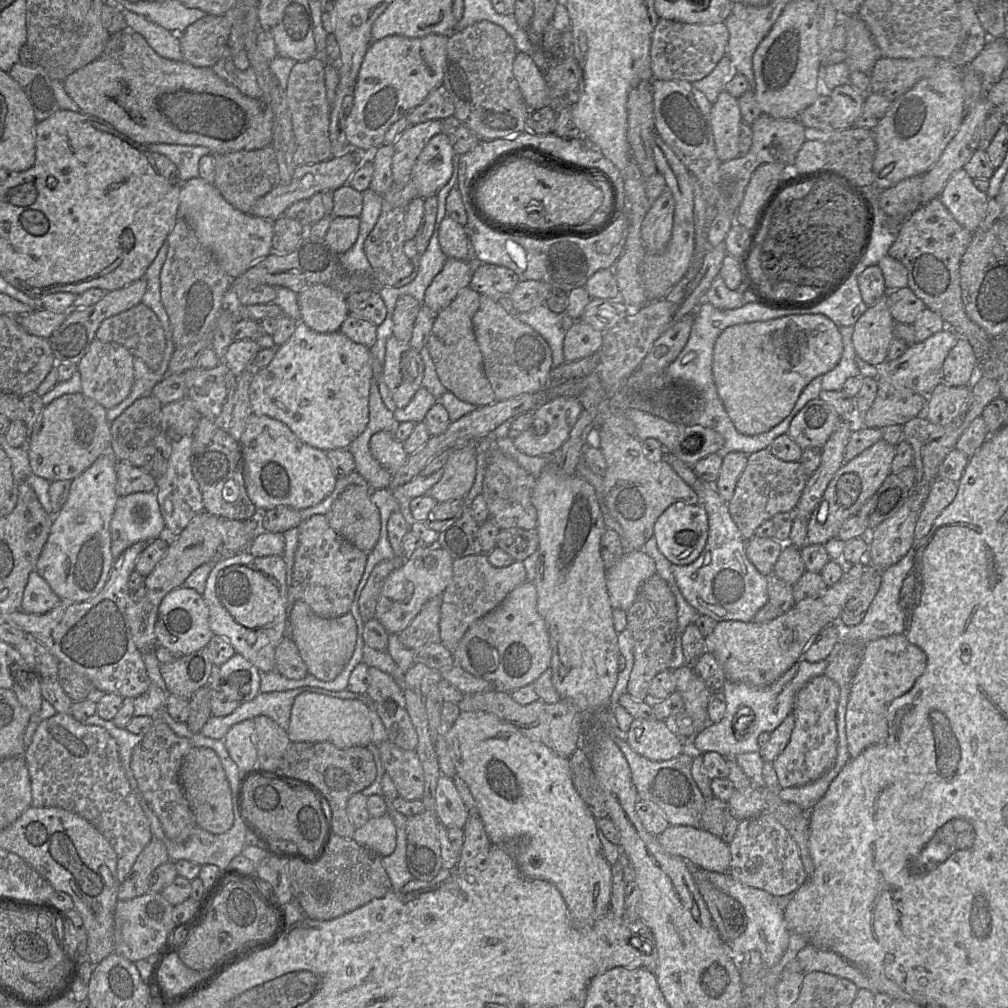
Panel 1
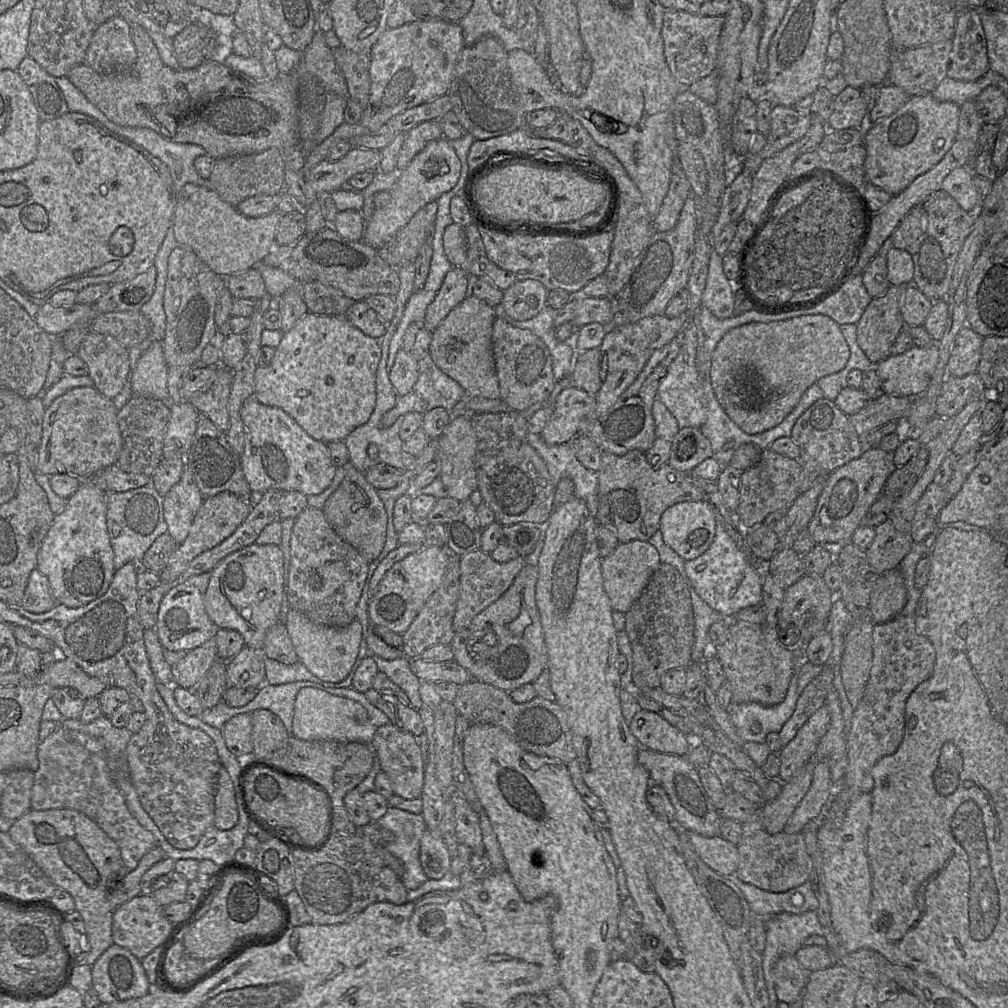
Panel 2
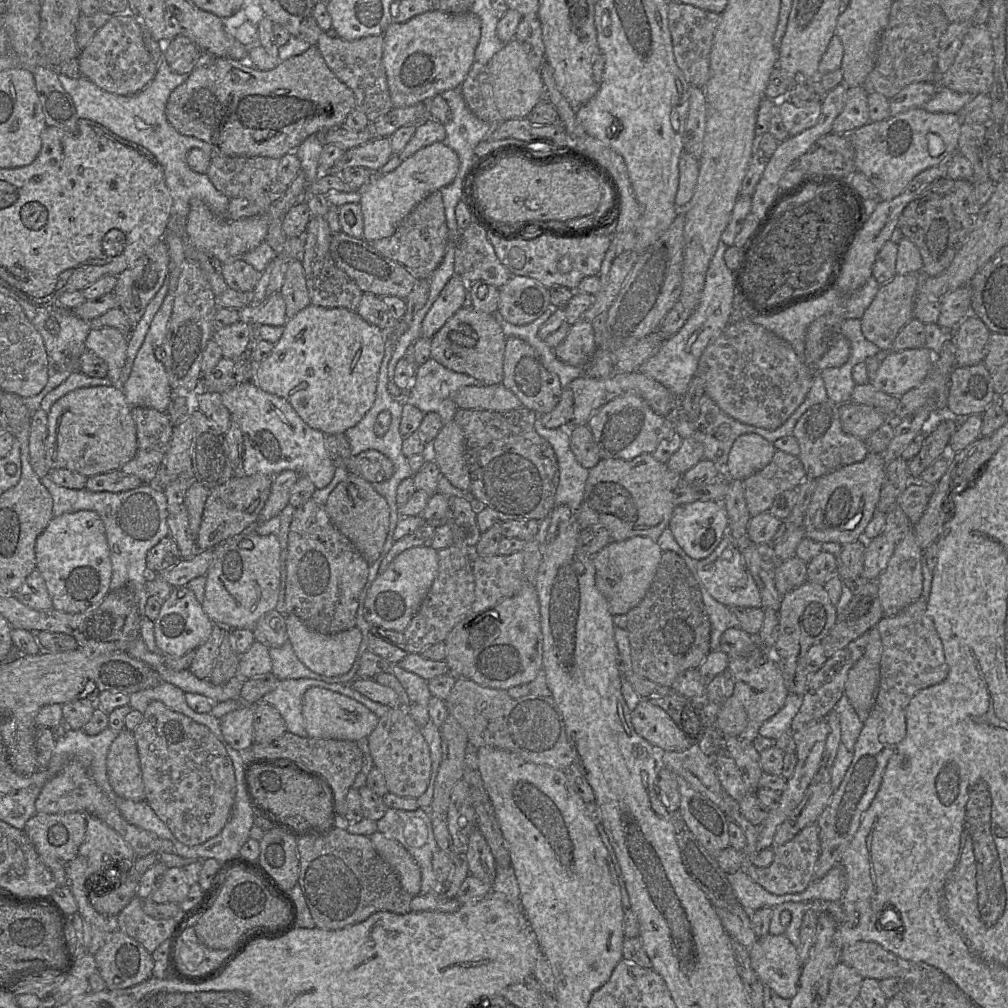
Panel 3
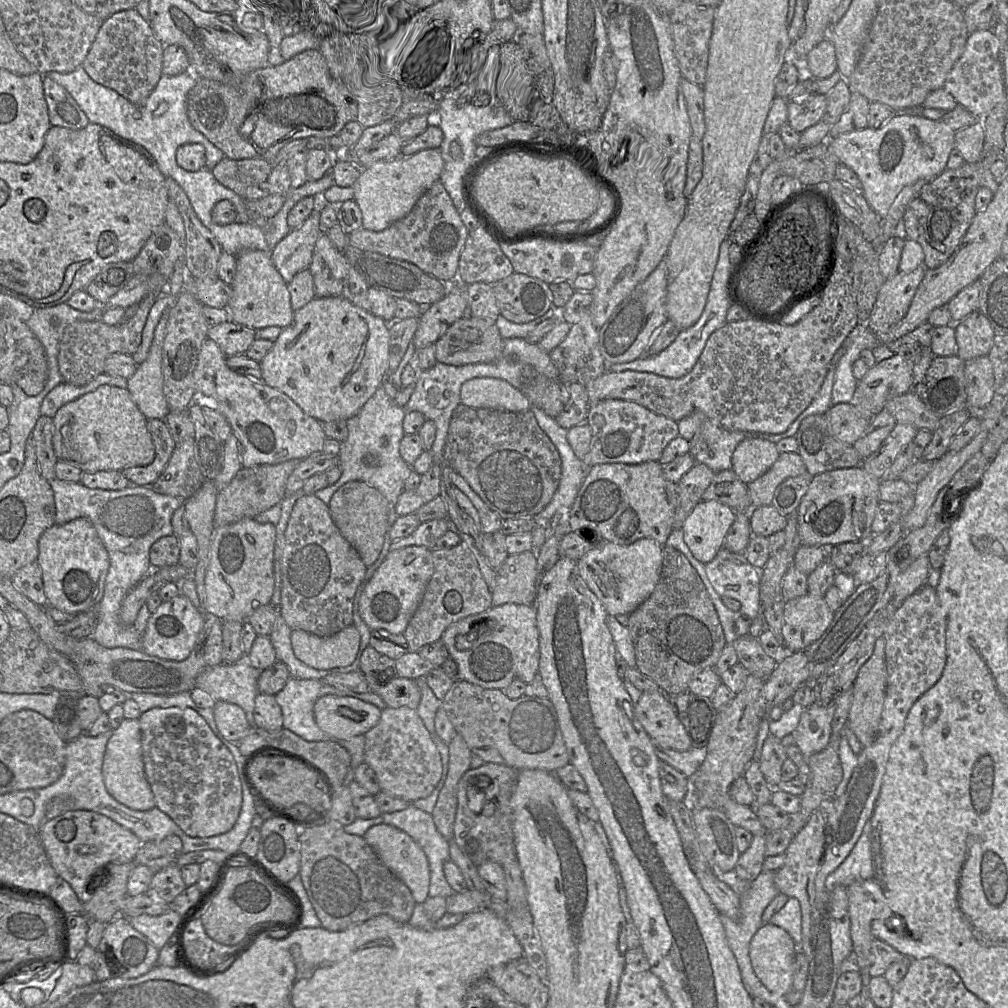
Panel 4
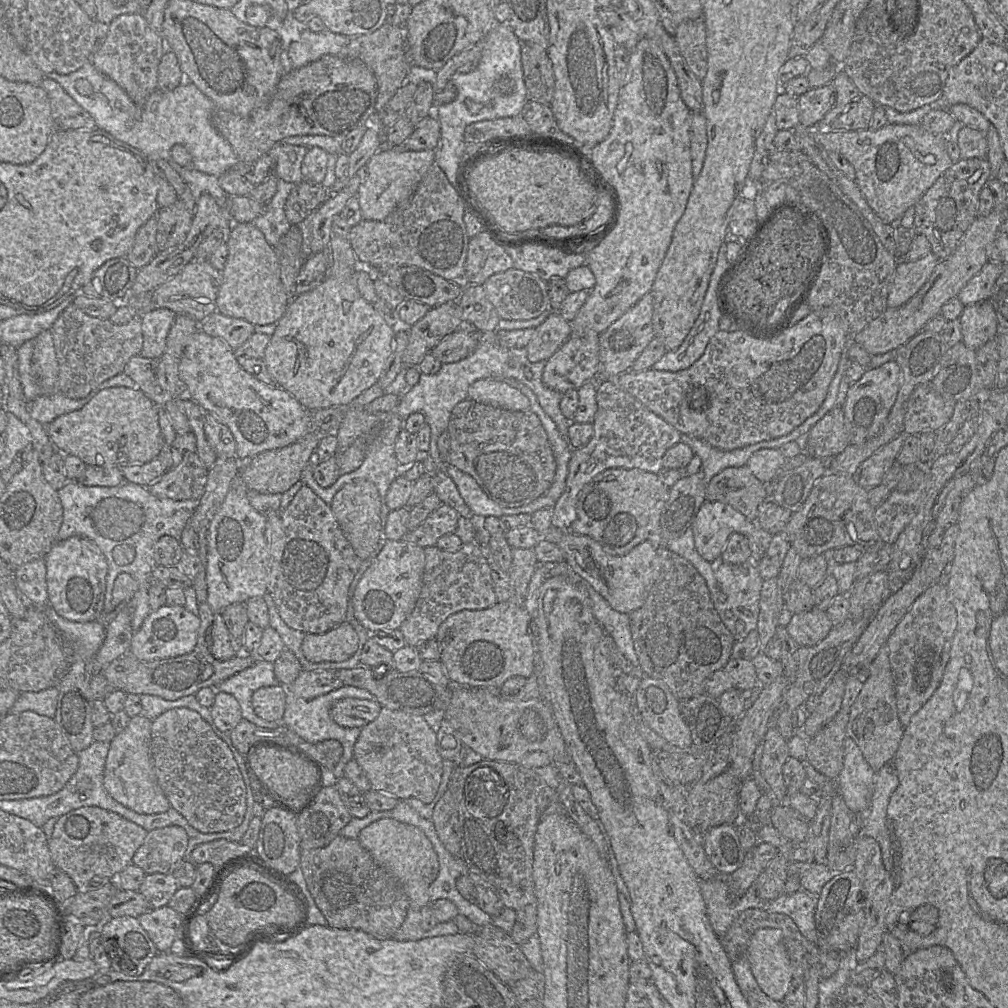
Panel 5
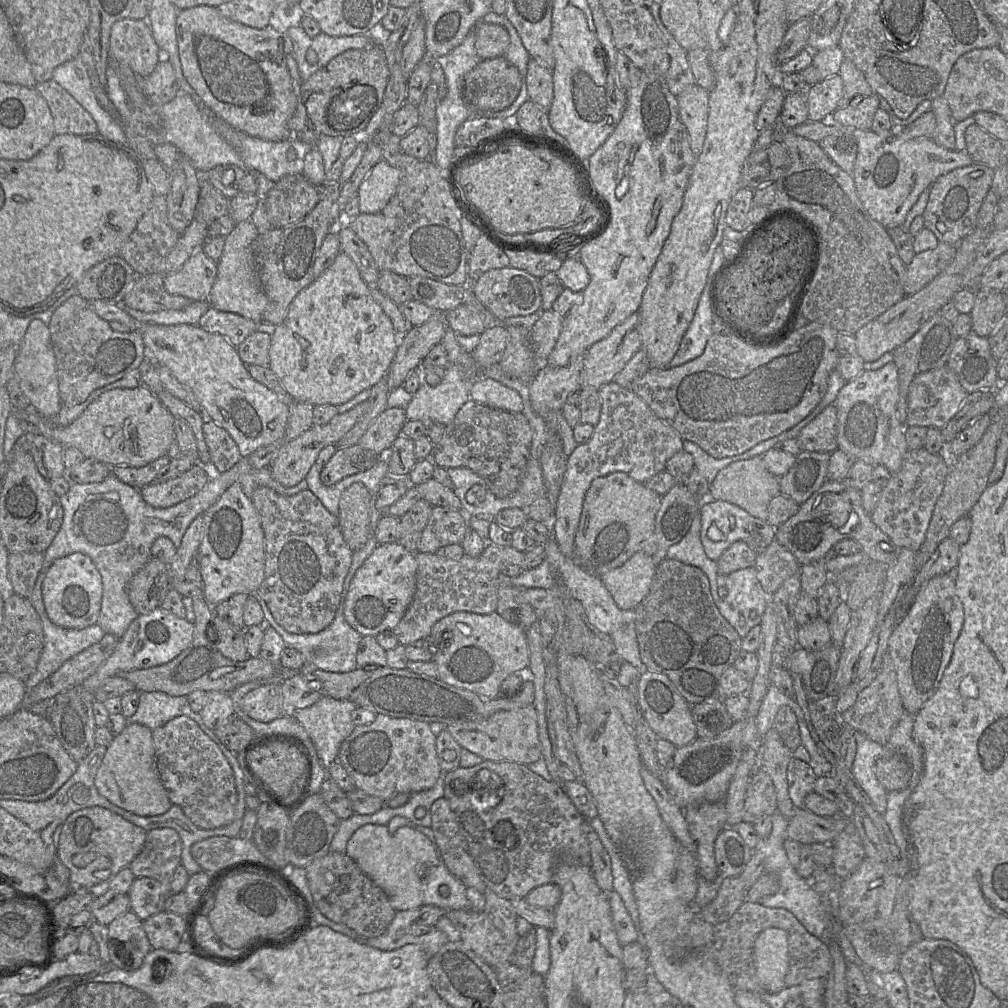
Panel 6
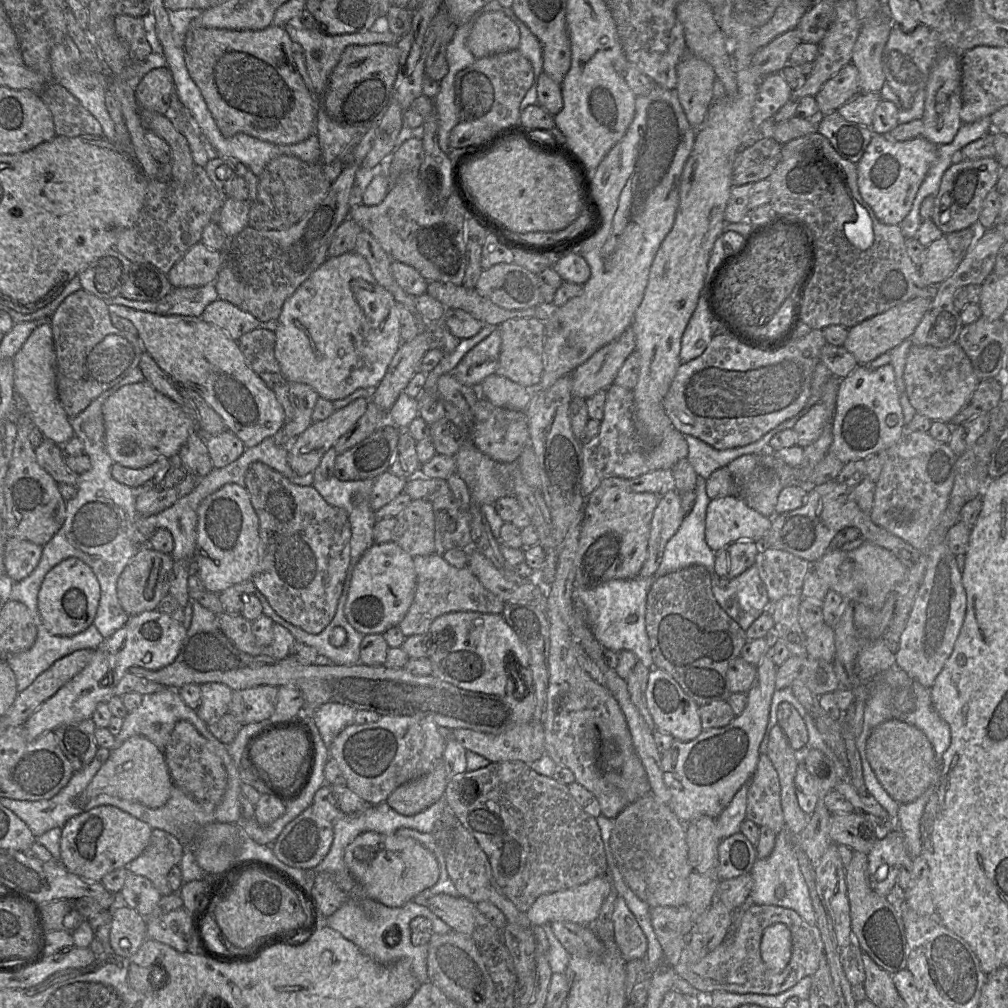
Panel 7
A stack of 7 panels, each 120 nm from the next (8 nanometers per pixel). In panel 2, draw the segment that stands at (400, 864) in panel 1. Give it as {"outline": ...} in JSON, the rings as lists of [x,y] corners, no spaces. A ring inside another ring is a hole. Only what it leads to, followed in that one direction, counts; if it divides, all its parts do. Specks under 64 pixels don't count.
{"outline":[[[388,806],[386,813],[377,821],[372,821],[377,826],[390,830],[394,834],[394,841],[388,844],[379,845],[385,847],[392,855],[401,860],[404,866],[404,874],[401,881],[407,890],[419,888],[425,881],[428,880],[425,875],[419,860],[420,840],[427,829],[422,814],[413,814],[392,806]]]}

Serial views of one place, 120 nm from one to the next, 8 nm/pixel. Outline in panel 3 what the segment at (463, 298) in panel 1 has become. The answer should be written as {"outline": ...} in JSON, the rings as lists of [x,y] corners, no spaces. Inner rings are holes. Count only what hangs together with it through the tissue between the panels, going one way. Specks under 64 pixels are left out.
{"outline":[[[462,307],[431,338],[431,357],[447,369],[471,376],[483,385],[501,384],[506,339],[495,315]]]}

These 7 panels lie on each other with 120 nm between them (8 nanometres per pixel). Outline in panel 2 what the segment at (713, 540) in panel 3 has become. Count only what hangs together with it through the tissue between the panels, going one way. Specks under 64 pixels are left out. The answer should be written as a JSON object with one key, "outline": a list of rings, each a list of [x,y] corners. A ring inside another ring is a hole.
{"outline":[[[705,501],[681,502],[667,508],[659,531],[666,545],[684,560],[694,560],[712,544],[717,519]]]}

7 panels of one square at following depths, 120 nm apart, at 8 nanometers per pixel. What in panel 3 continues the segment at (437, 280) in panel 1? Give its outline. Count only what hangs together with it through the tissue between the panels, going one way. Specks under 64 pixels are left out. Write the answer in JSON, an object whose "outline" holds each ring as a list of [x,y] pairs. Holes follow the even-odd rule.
{"outline":[[[457,274],[449,279],[423,319],[422,337],[431,339],[446,321],[463,307],[467,285]]]}

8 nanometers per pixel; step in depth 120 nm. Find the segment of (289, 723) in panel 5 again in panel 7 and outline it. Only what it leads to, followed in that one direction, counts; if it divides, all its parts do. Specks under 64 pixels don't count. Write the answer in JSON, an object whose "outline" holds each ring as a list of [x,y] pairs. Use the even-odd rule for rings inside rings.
{"outline":[[[325,703],[312,714],[312,720],[329,749],[335,737],[349,724],[354,723],[356,709],[340,704]]]}

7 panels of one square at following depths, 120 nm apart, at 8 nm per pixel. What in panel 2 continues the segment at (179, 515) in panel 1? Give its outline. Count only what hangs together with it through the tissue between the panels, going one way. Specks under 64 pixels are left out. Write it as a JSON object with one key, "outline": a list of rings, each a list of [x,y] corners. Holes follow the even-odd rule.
{"outline":[[[185,460],[180,480],[163,497],[163,516],[167,533],[177,545],[186,539],[203,500],[192,470]]]}

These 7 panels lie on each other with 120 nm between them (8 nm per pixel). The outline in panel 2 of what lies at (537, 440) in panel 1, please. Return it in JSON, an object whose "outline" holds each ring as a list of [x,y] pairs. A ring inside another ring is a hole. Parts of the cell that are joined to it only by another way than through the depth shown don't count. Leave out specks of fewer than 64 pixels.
{"outline":[[[567,386],[557,396],[554,410],[540,436],[548,445],[571,443],[578,435],[582,420],[595,406],[595,395],[574,386]]]}

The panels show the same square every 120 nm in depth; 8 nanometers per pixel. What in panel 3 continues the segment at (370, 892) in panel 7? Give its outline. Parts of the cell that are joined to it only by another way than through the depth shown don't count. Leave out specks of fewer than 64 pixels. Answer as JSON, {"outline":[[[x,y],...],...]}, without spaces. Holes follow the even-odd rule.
{"outline":[[[379,831],[369,836],[374,849],[395,871],[403,888],[411,895],[420,894],[421,871],[413,856],[398,841]]]}

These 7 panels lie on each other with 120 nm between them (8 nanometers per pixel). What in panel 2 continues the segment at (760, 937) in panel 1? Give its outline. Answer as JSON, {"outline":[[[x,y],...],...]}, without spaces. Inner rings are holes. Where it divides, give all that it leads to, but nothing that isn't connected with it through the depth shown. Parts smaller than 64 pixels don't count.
{"outline":[[[734,874],[727,878],[731,879],[742,892],[749,909],[755,916],[754,920],[761,920],[764,925],[764,918],[782,912],[802,914],[807,911],[815,911],[819,905],[810,881],[784,893],[773,893],[742,882]]]}

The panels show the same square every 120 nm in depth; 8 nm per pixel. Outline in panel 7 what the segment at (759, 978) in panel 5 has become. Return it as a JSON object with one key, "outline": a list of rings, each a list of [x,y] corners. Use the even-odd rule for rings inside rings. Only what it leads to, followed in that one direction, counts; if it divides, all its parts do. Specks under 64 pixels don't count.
{"outline":[[[774,923],[764,930],[760,954],[765,965],[773,972],[781,972],[787,966],[792,954],[792,938],[785,924]]]}

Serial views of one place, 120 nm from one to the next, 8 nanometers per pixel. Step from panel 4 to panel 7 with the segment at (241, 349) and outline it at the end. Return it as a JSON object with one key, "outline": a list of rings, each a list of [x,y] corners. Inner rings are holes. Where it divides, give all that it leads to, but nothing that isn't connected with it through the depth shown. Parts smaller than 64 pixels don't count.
{"outline":[[[221,299],[210,303],[204,309],[201,318],[221,328],[236,341],[261,325],[261,321],[251,313]]]}

